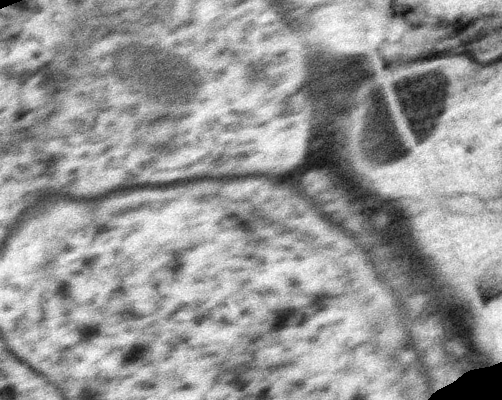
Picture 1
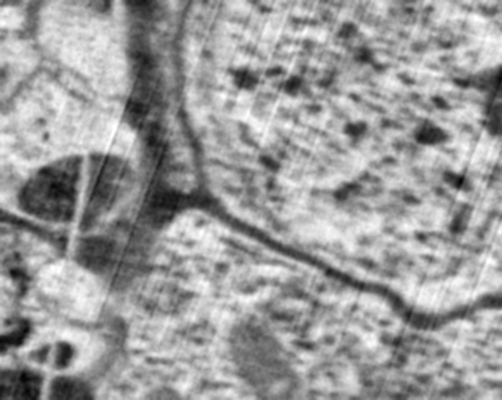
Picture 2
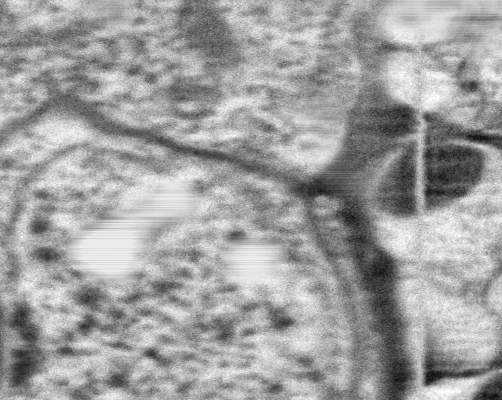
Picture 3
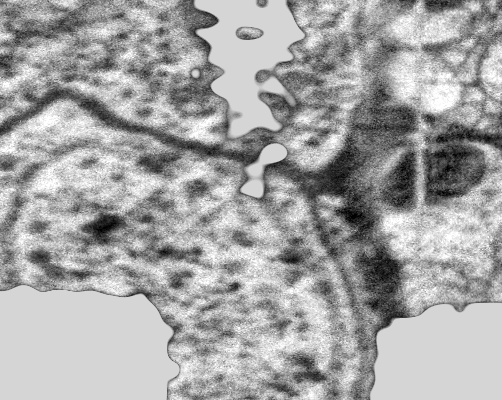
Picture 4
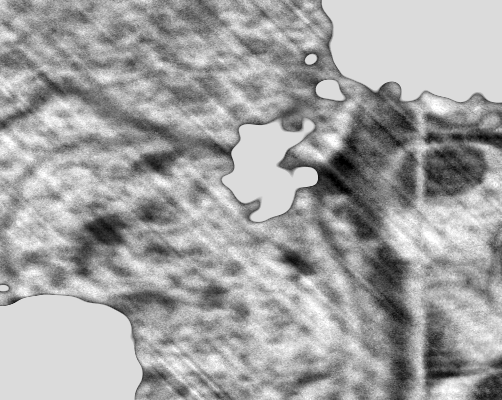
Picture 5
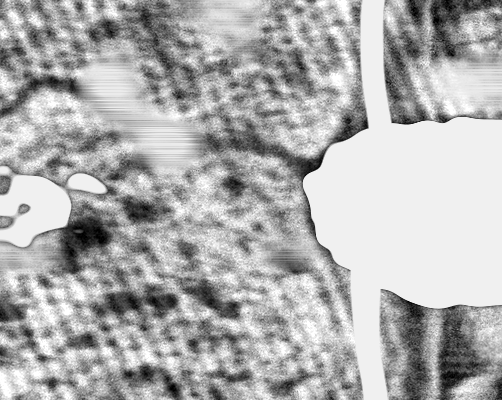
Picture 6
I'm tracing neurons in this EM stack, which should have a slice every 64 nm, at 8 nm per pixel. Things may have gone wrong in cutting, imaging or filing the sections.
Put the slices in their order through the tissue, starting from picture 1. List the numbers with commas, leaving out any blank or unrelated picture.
1, 2, 3, 4, 5, 6

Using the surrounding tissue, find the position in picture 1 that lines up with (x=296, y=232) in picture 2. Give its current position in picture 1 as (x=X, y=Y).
(x=196, y=198)

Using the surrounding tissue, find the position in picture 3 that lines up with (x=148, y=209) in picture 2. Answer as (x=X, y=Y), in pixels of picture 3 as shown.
(x=351, y=173)

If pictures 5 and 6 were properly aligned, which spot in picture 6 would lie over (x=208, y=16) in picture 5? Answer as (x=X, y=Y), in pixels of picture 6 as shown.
(x=200, y=16)

